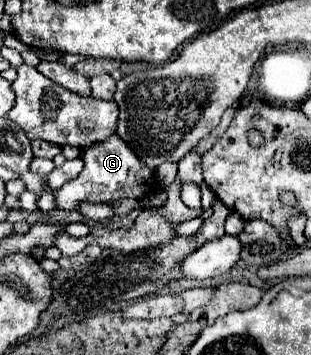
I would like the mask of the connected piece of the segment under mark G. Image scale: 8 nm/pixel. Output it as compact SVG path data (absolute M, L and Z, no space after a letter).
M118 135L108 137L108 141L102 141L100 145L92 145L92 149L82 151L84 169L82 173L68 181L64 187L52 191L56 199L56 209L62 211L78 211L80 203L116 203L120 199L142 199L148 189L154 187L156 181L156 169L146 167L132 149L128 149L126 141L122 141Z

